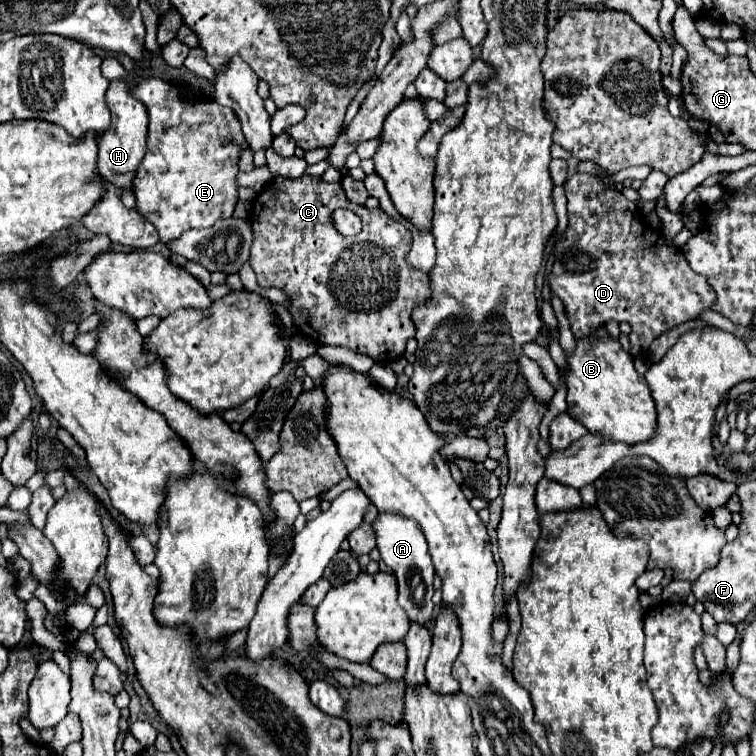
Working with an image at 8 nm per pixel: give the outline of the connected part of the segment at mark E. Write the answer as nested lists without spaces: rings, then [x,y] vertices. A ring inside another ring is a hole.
[[[154,77],[140,79],[132,87],[132,95],[140,103],[144,103],[148,111],[148,149],[134,179],[134,193],[138,201],[138,211],[158,229],[160,241],[174,241],[186,229],[206,229],[212,227],[224,215],[232,215],[234,205],[238,201],[238,153],[242,147],[248,147],[236,113],[214,101],[206,103],[208,111],[188,111],[188,103],[180,99],[180,89]],[[176,105],[184,107],[186,111],[174,111]]]

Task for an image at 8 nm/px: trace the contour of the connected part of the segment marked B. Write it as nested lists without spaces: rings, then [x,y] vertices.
[[[604,327],[596,329],[586,339],[576,341],[576,349],[566,355],[568,361],[568,373],[564,377],[566,383],[566,403],[568,403],[568,413],[580,421],[590,433],[602,433],[608,439],[614,441],[624,441],[628,445],[640,443],[650,439],[656,431],[656,407],[654,399],[650,395],[650,387],[646,379],[634,369],[634,359],[622,349],[618,339],[612,339]]]

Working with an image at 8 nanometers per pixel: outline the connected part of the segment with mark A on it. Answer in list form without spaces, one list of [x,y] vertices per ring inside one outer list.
[[[378,513],[372,529],[376,533],[376,547],[382,555],[382,561],[394,571],[394,575],[398,579],[398,591],[400,591],[398,603],[408,613],[410,621],[426,625],[430,621],[432,609],[434,609],[434,603],[432,603],[434,565],[432,565],[432,559],[428,553],[428,543],[424,539],[420,523],[408,519],[400,513]]]

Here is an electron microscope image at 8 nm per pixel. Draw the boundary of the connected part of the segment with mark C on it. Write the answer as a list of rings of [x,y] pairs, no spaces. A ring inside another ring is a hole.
[[[310,175],[298,179],[276,177],[254,197],[250,221],[254,233],[250,265],[258,277],[258,285],[264,289],[282,289],[288,295],[292,323],[302,335],[314,339],[318,345],[348,347],[378,363],[390,363],[404,355],[406,341],[416,333],[410,313],[430,297],[426,273],[412,269],[404,259],[412,245],[412,235],[406,225],[390,219],[380,207],[366,209],[348,201],[340,183],[326,183],[322,177]],[[338,207],[352,209],[362,217],[362,233],[342,237],[332,227],[330,213]]]

